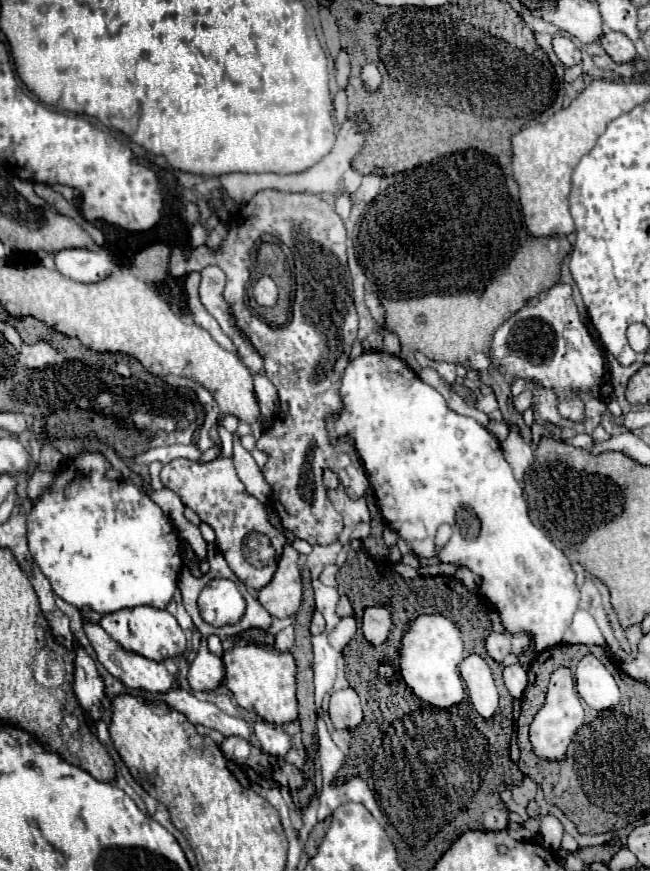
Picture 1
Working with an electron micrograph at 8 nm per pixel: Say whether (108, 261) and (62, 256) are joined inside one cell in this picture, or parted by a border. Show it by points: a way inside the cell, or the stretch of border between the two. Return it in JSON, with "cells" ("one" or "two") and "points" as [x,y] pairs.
{"cells":"one","points":[[74,268]]}

